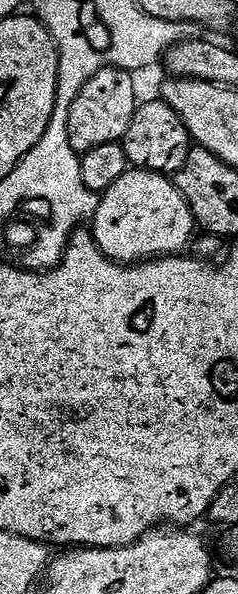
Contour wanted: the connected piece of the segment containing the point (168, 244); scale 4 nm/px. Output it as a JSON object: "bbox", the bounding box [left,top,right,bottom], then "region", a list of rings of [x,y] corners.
{"bbox":[91,168,193,264],"region":[[[131,168],[100,195],[91,219],[91,233],[101,253],[115,262],[136,264],[154,258],[177,256],[193,238],[191,208],[172,177]]]}

